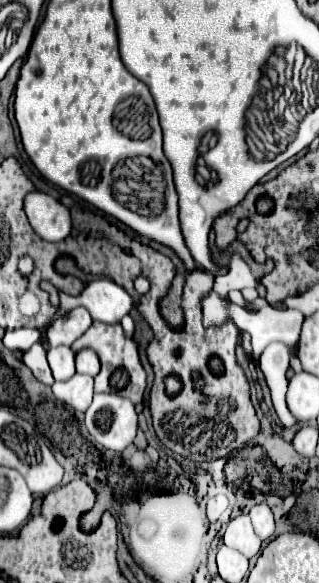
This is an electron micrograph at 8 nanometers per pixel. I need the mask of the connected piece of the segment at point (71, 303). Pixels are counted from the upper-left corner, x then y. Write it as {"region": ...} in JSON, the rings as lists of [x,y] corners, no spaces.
{"region":[[[97,277],[85,286],[85,290],[79,296],[61,294],[59,306],[61,306],[59,316],[67,314],[75,306],[85,306],[91,312],[93,320],[99,320],[105,324],[117,324],[121,322],[123,316],[131,312],[135,304],[133,304],[133,298],[113,280]]]}

